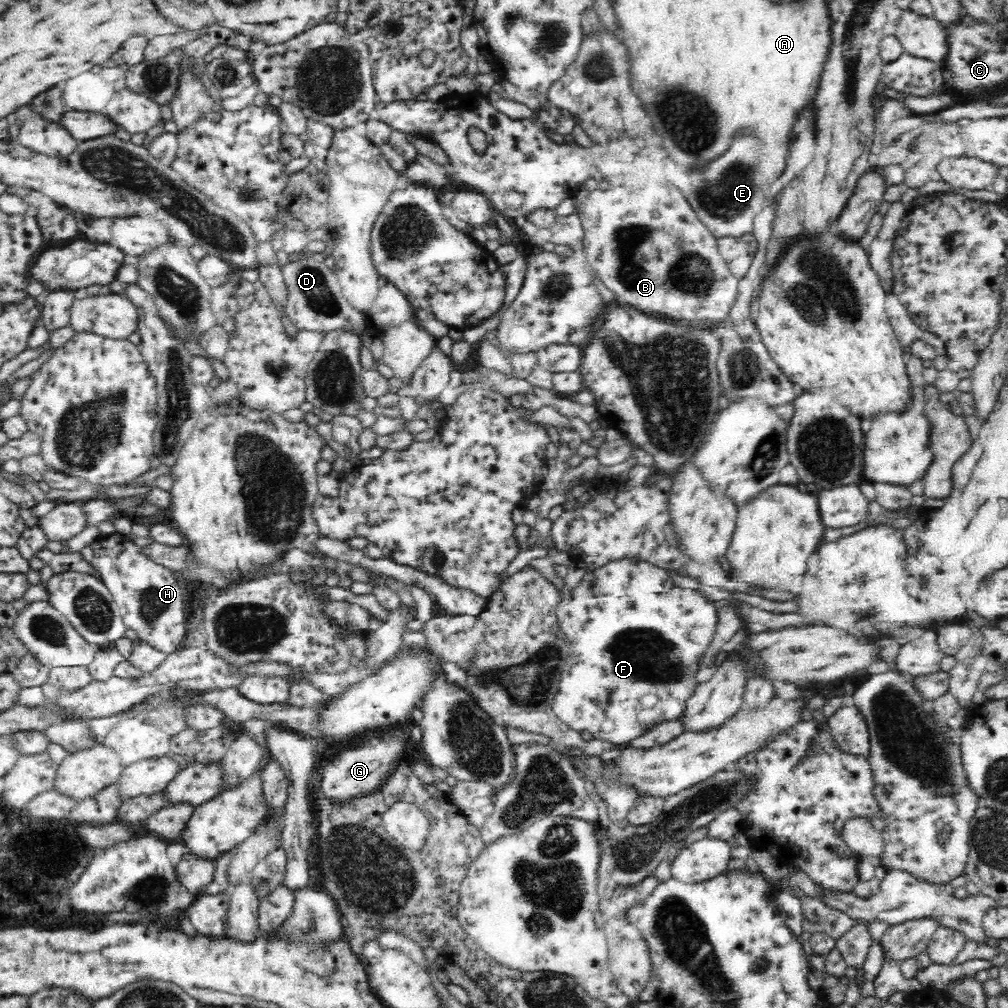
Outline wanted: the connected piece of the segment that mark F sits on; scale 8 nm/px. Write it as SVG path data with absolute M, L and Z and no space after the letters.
M621 558L607 562L604 566L596 568L594 572L588 570L588 574L572 588L568 588L557 611L557 622L564 629L566 637L572 641L572 666L564 670L560 676L557 693L554 695L551 709L555 718L563 722L567 728L576 730L589 738L604 739L616 745L628 744L633 738L641 735L648 727L654 726L662 721L680 718L688 697L693 693L693 688L702 680L699 678L698 658L706 650L706 646L712 643L716 631L716 608L710 600L706 600L702 594L680 588L678 580L672 580L676 574L674 570L664 570L658 568L650 562L636 562L635 559Z

